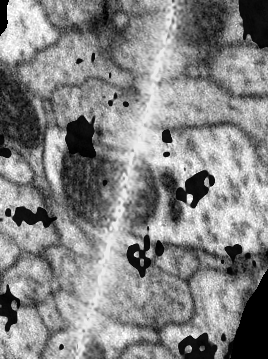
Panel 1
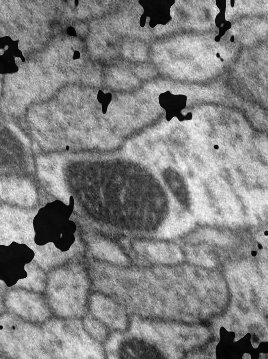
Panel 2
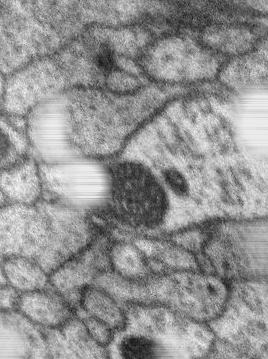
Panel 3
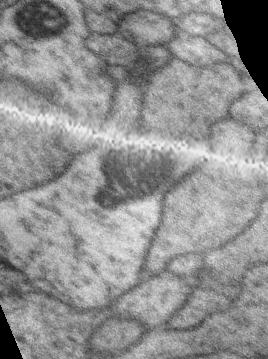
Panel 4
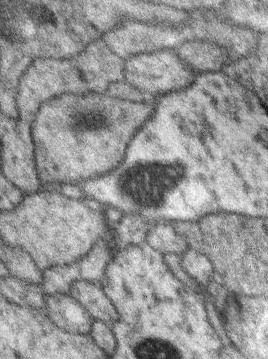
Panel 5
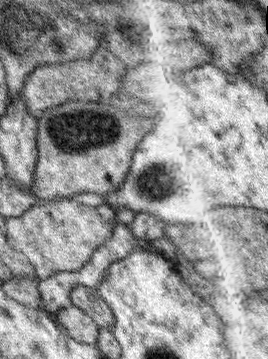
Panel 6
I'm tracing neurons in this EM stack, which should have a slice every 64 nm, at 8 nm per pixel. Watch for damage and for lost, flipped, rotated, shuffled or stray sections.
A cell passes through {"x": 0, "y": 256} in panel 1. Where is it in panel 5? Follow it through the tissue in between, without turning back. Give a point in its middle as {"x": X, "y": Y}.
{"x": 20, "y": 265}

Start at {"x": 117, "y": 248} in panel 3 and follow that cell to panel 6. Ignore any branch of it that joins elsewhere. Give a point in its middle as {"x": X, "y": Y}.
{"x": 165, "y": 338}

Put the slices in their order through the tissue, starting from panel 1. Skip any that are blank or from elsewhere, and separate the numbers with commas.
1, 2, 3, 4, 5, 6

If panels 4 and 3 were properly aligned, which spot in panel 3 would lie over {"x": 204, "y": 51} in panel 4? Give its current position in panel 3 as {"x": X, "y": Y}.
{"x": 14, "y": 267}

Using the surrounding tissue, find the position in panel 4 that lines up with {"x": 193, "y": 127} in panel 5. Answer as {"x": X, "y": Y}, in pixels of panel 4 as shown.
{"x": 106, "y": 252}

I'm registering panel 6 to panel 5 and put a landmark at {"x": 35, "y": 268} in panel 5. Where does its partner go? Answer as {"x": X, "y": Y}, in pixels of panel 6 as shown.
{"x": 37, "y": 276}

